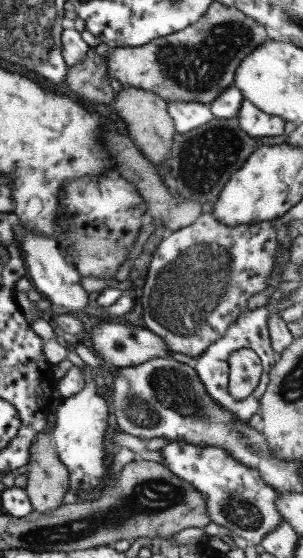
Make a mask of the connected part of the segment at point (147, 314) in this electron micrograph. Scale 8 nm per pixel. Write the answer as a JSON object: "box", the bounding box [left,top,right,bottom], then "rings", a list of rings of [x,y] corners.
{"box":[139,212,277,358],"rings":[[[211,212],[200,214],[190,226],[161,240],[153,252],[139,299],[145,328],[160,336],[170,352],[198,358],[246,311],[246,300],[270,285],[267,279],[277,247],[277,234],[270,221],[228,227],[218,223]]]}

